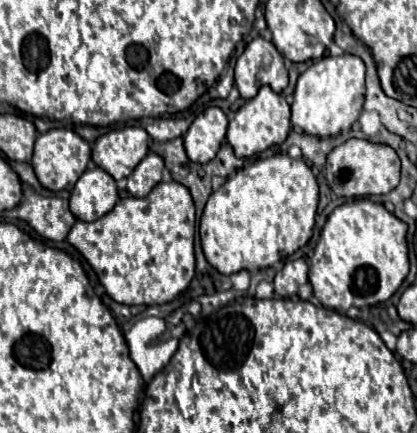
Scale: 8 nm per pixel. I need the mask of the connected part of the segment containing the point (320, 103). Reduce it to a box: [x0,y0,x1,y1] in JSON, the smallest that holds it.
[291,53,365,137]

